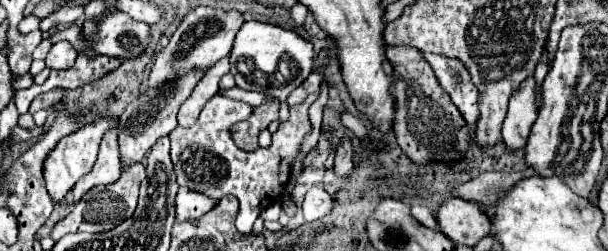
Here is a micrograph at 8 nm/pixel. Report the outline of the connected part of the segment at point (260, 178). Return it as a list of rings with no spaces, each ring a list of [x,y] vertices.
[[[214,95],[202,109],[198,121],[184,129],[176,127],[170,133],[172,145],[172,163],[178,177],[178,185],[188,187],[192,191],[204,193],[214,199],[222,199],[224,195],[236,195],[240,201],[240,213],[236,219],[236,227],[240,233],[250,235],[254,221],[260,217],[262,209],[270,205],[276,197],[282,195],[288,177],[290,177],[290,163],[298,153],[298,147],[306,133],[310,133],[312,125],[308,121],[308,107],[318,99],[318,95],[308,95],[304,103],[290,107],[290,121],[282,123],[282,127],[274,133],[274,145],[268,149],[256,149],[254,153],[246,153],[238,149],[230,137],[230,127],[246,115],[250,115],[250,107],[246,103]]]

